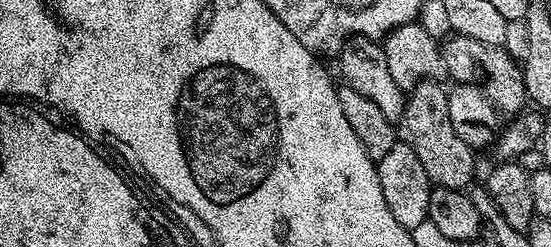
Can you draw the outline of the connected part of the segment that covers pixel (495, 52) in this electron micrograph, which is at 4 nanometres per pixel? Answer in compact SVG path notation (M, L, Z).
M453 34L440 43L440 48L446 75L450 79L453 77L454 83L483 84L485 95L502 115L516 116L526 109L527 99L522 67L501 46L483 44L479 40L471 40L471 36Z

